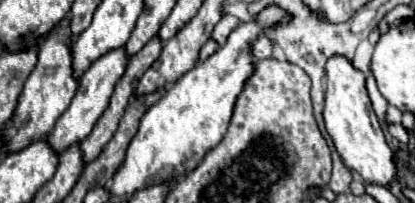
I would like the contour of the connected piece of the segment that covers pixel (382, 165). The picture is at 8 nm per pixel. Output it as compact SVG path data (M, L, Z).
M332 55L326 63L326 101L324 101L324 123L334 139L344 165L358 173L364 183L388 187L396 179L396 165L392 161L392 149L388 147L382 127L376 119L372 103L364 87L364 73L358 71L344 55Z

